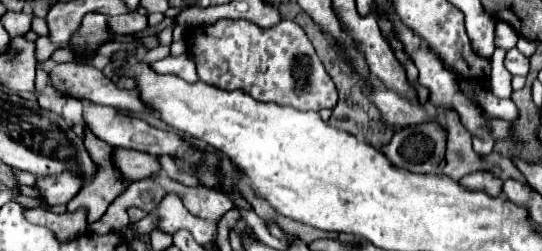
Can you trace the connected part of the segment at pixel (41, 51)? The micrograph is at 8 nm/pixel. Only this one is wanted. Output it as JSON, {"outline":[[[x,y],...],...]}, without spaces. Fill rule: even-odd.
{"outline":[[[40,36],[40,38],[36,40],[36,54],[38,54],[38,60],[50,60],[50,56],[54,54],[54,50],[58,50],[58,48],[62,47],[69,49],[69,42],[54,44],[54,42],[50,42],[48,38]]]}

